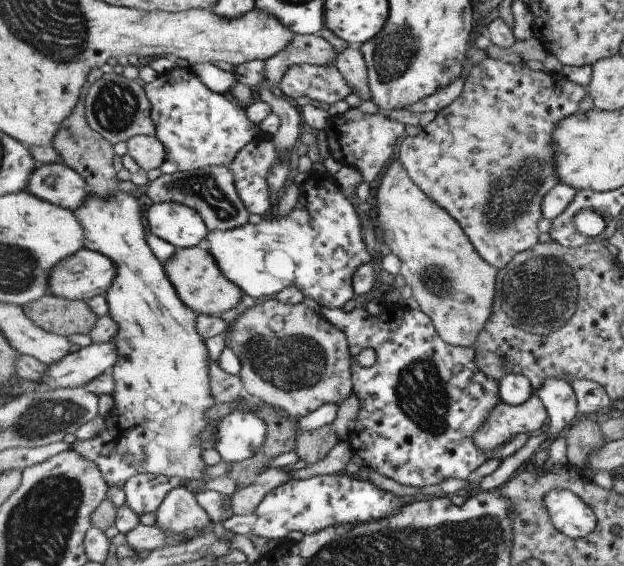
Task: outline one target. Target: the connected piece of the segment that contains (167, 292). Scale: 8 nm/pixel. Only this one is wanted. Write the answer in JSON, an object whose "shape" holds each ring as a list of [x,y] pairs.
{"shape":[[[115,191],[115,195],[109,199],[101,199],[99,195],[95,195],[94,192],[89,195],[87,203],[81,205],[79,209],[74,211],[81,221],[81,225],[85,227],[85,247],[92,249],[93,251],[98,251],[99,253],[104,253],[107,257],[111,257],[117,265],[117,275],[113,285],[109,287],[107,291],[107,301],[110,305],[110,314],[113,319],[117,320],[119,323],[119,333],[113,343],[117,345],[119,349],[119,359],[115,367],[113,367],[112,372],[115,376],[115,391],[114,396],[114,407],[108,414],[106,418],[106,426],[103,429],[101,435],[97,435],[95,439],[90,440],[77,440],[72,447],[81,453],[83,457],[91,459],[93,463],[97,463],[97,467],[101,469],[101,473],[104,473],[105,481],[108,483],[109,487],[119,487],[119,489],[124,489],[125,483],[129,479],[133,479],[135,475],[141,473],[153,473],[153,475],[165,475],[165,477],[179,477],[183,479],[185,483],[191,483],[193,479],[201,479],[201,481],[209,481],[209,475],[207,475],[207,463],[203,461],[203,439],[201,439],[201,433],[207,429],[209,421],[203,417],[203,413],[207,413],[217,401],[211,393],[211,360],[209,358],[209,351],[205,346],[204,338],[201,337],[199,329],[197,329],[197,319],[199,319],[200,313],[197,313],[196,310],[191,309],[188,305],[185,305],[184,301],[181,301],[179,293],[173,283],[169,281],[168,273],[165,273],[165,266],[162,261],[159,261],[155,257],[155,253],[148,244],[148,236],[145,236],[145,227],[143,227],[143,221],[141,221],[141,205],[137,198],[133,197],[131,193],[127,191]]]}

